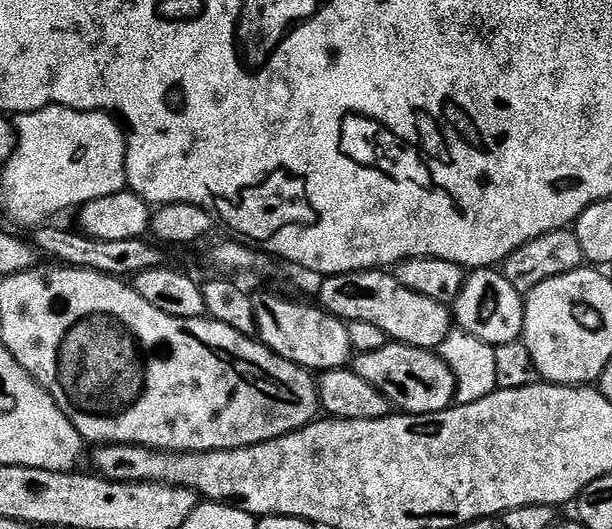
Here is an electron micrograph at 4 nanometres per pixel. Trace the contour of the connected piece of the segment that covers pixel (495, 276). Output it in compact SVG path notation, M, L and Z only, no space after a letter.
M475 268L467 275L466 284L452 305L457 327L493 346L518 344L524 330L526 302L523 293L508 282L505 271L494 268Z

